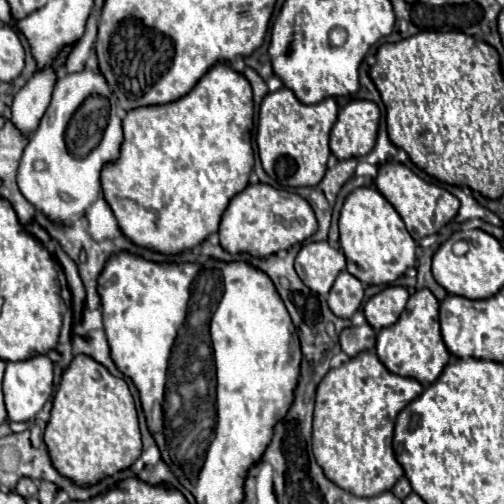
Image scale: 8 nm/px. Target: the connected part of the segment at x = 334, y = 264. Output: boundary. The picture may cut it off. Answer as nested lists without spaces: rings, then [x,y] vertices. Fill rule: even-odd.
[[[308,242],[296,256],[296,272],[300,280],[316,294],[328,294],[344,268],[346,256],[328,242]]]

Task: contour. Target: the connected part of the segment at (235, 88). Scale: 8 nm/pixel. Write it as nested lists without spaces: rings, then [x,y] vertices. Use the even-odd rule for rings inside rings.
[[[228,62],[214,64],[188,94],[174,102],[128,110],[122,120],[124,142],[120,156],[102,168],[102,192],[122,234],[138,246],[162,254],[176,254],[184,248],[194,248],[216,232],[230,198],[248,184],[254,166],[252,126],[252,86],[244,74],[232,70]]]

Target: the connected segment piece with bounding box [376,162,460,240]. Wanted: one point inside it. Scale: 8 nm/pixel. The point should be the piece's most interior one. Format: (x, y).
(425, 208)

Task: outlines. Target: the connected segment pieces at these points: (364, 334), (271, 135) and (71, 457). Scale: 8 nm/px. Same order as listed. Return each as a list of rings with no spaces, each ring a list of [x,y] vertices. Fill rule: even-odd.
[[[370,324],[350,326],[340,332],[340,346],[348,356],[356,356],[362,350],[374,350],[376,332]]]
[[[280,88],[264,96],[258,116],[258,154],[264,162],[266,174],[284,188],[316,186],[326,174],[326,162],[330,156],[330,130],[336,122],[338,106],[334,98],[326,98],[318,104],[302,104],[290,88]]]
[[[74,356],[70,366],[62,372],[60,386],[54,394],[44,440],[58,472],[80,486],[96,484],[104,476],[132,466],[142,452],[142,438],[128,384],[112,376],[90,356]]]

